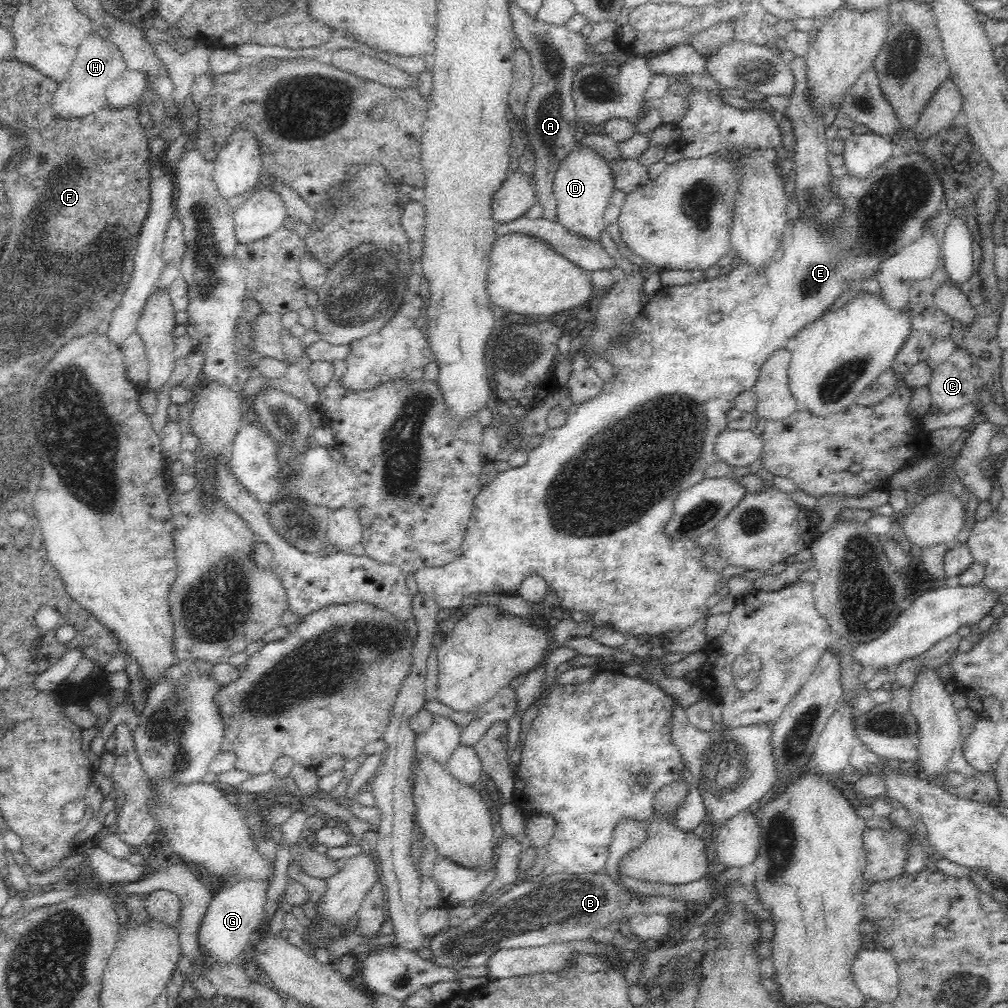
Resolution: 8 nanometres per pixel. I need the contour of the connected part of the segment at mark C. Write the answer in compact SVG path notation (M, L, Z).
M955 350L946 360L935 366L927 384L930 393L930 402L932 406L938 406L940 413L949 413L977 401L976 387L979 385L978 377L972 375L972 358L966 350Z

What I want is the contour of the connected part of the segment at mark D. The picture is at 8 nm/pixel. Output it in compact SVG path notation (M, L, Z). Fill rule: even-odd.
M576 145L572 152L563 158L554 177L553 193L557 203L557 220L567 232L600 244L607 225L605 211L610 204L614 179L606 159L598 156L590 147Z

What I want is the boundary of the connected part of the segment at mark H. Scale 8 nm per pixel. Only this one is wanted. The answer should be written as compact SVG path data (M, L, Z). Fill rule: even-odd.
M98 34L88 35L82 39L68 76L57 85L51 107L56 119L79 119L106 107L106 89L124 71L126 65L120 49L110 41L102 39Z

